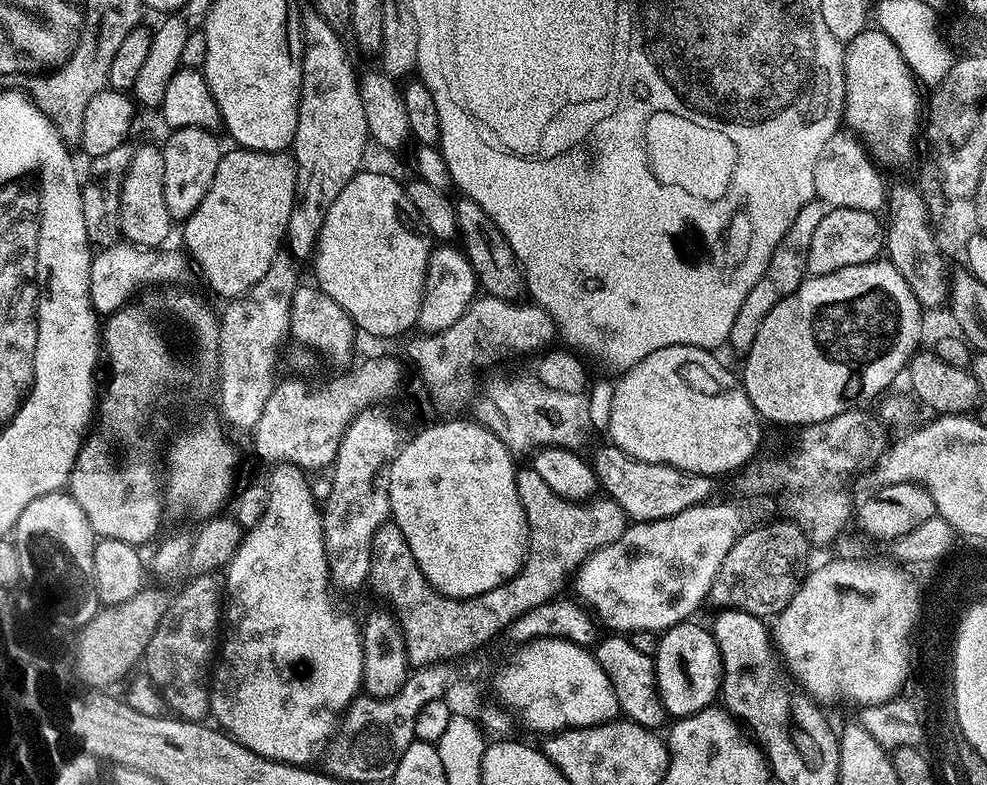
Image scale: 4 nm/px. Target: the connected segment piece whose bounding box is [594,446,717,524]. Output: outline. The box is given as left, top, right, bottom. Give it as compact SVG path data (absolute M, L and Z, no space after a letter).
M608 446L608 449L594 460L594 467L602 492L604 488L603 495L618 502L632 522L645 524L670 518L674 514L682 514L682 510L709 503L715 497L712 495L716 492L717 481L713 477L683 472L669 464L642 462L615 446Z

